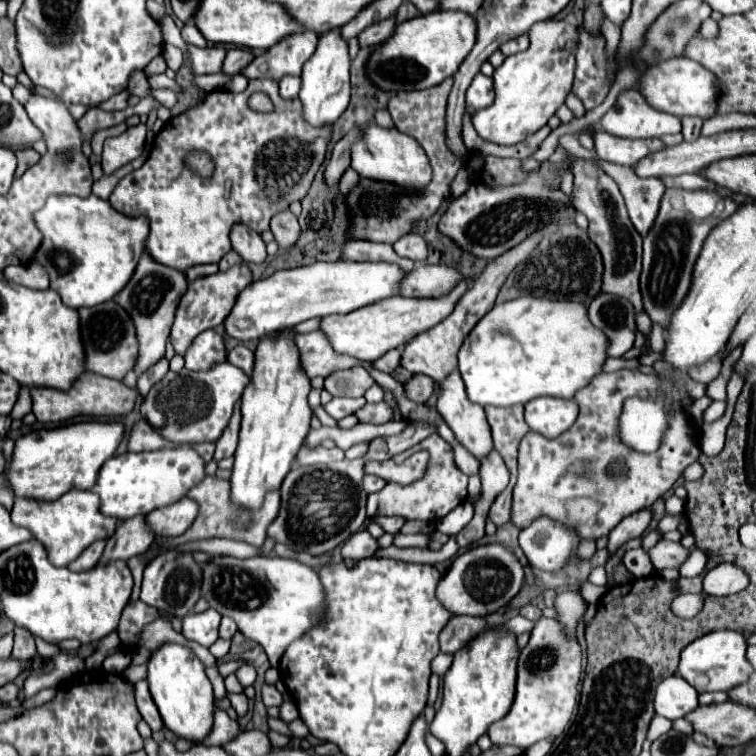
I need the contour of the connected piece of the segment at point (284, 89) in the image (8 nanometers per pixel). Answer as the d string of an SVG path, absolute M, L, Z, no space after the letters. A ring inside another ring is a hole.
M285 75L285 77L279 81L279 87L281 87L281 97L293 99L293 97L297 97L297 93L299 93L299 89L301 89L301 77Z

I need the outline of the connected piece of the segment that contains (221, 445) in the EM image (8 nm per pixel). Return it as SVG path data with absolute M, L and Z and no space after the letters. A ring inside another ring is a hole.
M237 403L229 425L225 427L223 435L215 443L215 459L217 461L221 461L223 457L231 457L235 453L237 439L239 439L239 423L241 423L241 411L239 411L239 403Z

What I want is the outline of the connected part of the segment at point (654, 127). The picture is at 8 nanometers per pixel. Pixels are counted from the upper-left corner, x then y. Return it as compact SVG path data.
M637 89L621 91L599 125L603 131L625 139L647 139L681 131L679 117L653 109Z

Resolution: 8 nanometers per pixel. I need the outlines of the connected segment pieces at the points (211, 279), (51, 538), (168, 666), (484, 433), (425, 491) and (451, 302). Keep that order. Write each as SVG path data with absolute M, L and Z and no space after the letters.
M247 263L235 265L225 273L215 273L215 275L199 277L199 279L191 281L187 293L181 297L181 303L179 303L179 309L177 309L177 315L175 315L175 323L173 323L173 329L171 329L171 343L175 347L175 353L185 355L185 351L189 349L189 345L195 341L195 337L201 331L219 327L225 321L227 313L231 311L231 307L235 303L235 297L251 281L253 281L253 277L251 277L251 271L249 271Z
M71 489L57 501L35 501L35 499L15 499L11 521L19 527L31 531L33 539L43 543L47 549L47 557L57 567L67 567L75 561L91 543L99 539L109 539L117 529L117 519L105 517L99 511L99 497L95 491L79 491Z
M163 645L149 659L149 689L151 697L161 713L161 719L169 731L177 737L201 743L213 729L213 687L205 675L205 667L197 657L181 645Z
M453 371L443 383L441 383L441 397L437 401L437 411L441 413L441 417L445 419L445 423L449 425L449 429L453 431L455 439L475 457L475 459L483 459L493 451L493 437L491 437L491 427L485 419L485 411L481 405L469 401L467 393L465 393L465 385L461 381L459 371Z
M435 433L433 437L427 437L417 447L395 455L393 461L401 463L417 451L429 453L425 477L421 477L419 481L413 481L411 485L387 483L381 491L371 493L369 501L367 501L367 515L397 515L397 517L403 517L403 519L421 519L421 521L427 521L427 523L435 523L437 519L443 519L451 509L455 509L459 503L463 503L467 499L467 477L455 465L453 449L445 439L441 439Z
M463 279L457 281L451 293L437 299L407 299L401 295L387 297L383 301L365 305L345 315L327 315L321 323L321 329L329 337L333 349L337 349L339 353L347 353L365 361L375 361L391 349L399 349L399 347L403 349L405 343L415 339L419 333L437 325L437 321L449 317L449 313L453 313L459 297L465 291L467 291L467 281Z

